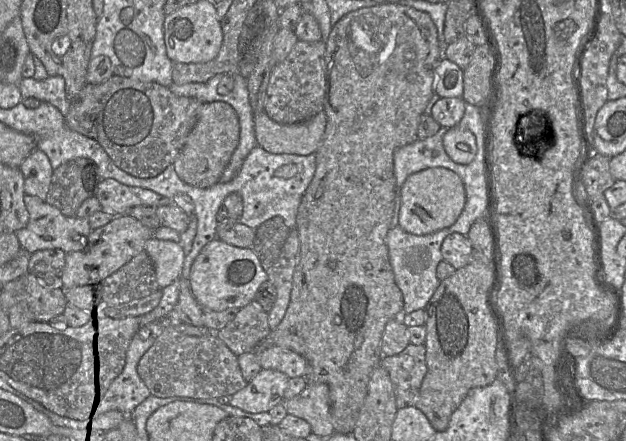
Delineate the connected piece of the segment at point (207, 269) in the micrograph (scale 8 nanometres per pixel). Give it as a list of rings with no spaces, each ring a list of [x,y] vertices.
[[[217,238],[196,257],[188,279],[195,300],[204,311],[241,309],[255,300],[259,287],[267,280],[267,272],[251,248],[234,247]]]

